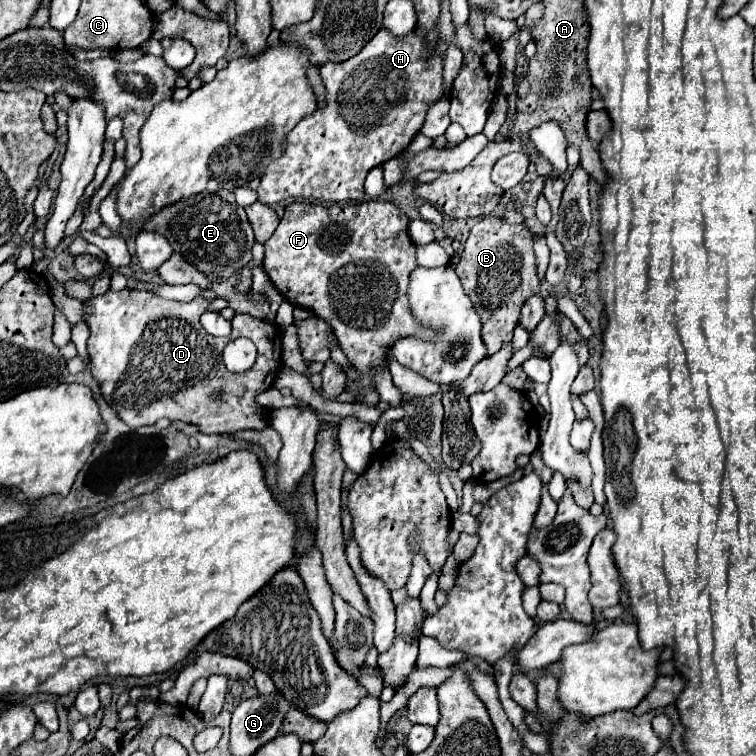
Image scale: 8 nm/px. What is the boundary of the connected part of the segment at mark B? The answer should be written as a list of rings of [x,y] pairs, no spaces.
[[[486,216],[470,230],[464,244],[456,274],[460,276],[464,292],[470,296],[474,310],[482,320],[482,342],[486,346],[486,356],[498,352],[498,348],[512,340],[524,302],[540,290],[532,242],[534,236],[524,224],[508,224],[504,218]]]

